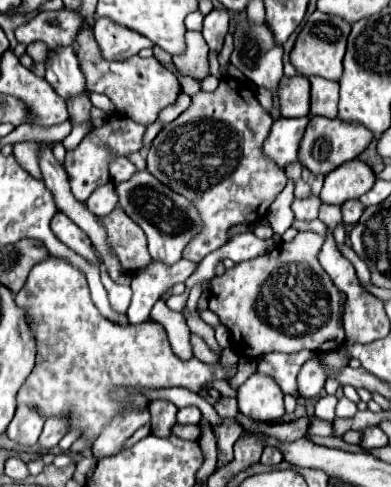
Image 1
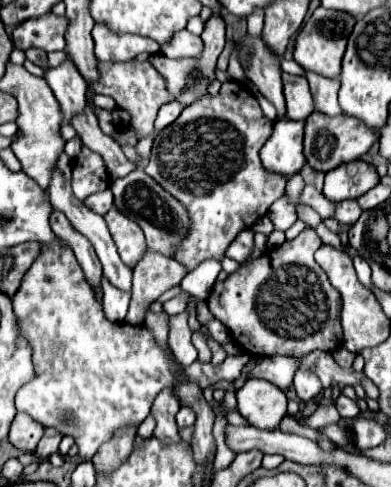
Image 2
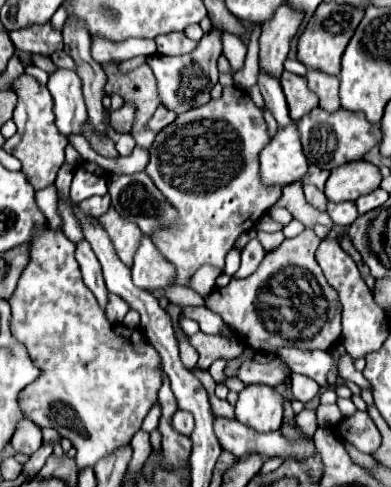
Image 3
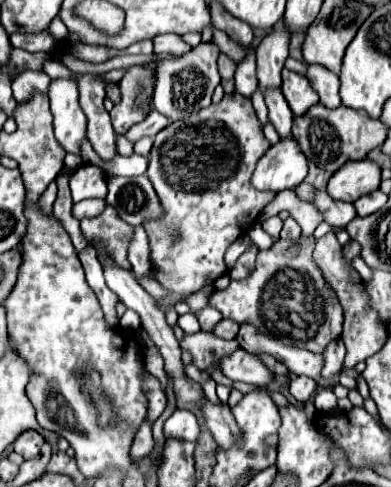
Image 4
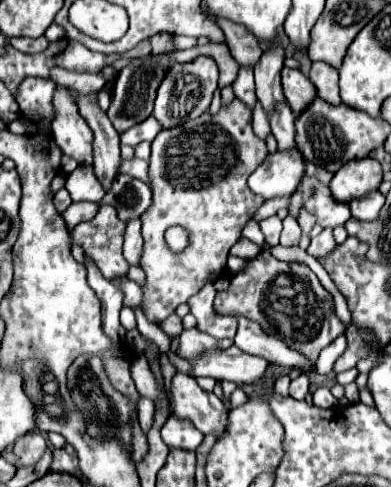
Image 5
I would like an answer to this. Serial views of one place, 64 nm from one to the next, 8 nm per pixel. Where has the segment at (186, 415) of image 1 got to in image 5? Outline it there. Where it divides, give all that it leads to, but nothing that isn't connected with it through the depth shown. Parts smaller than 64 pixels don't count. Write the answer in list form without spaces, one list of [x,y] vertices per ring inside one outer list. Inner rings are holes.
[[[170,416],[162,426],[162,440],[170,448],[196,450],[204,440],[204,434],[196,430],[196,426],[190,420],[180,420],[178,416]]]

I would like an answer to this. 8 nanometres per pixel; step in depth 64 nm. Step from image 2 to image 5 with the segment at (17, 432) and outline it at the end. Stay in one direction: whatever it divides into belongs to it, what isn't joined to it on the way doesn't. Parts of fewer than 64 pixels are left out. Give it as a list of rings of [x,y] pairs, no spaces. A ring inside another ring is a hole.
[[[28,432],[14,444],[14,454],[20,458],[18,466],[36,464],[36,460],[40,460],[40,456],[44,454],[44,450],[46,450],[46,440],[40,432]]]

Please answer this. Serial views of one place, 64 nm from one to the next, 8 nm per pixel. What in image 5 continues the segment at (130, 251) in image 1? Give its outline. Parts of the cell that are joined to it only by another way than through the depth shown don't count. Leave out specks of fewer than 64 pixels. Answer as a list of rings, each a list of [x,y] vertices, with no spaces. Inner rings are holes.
[[[102,206],[92,220],[80,222],[72,230],[72,240],[74,244],[82,244],[88,256],[92,254],[92,260],[96,260],[106,278],[112,278],[116,274],[126,274],[130,268],[122,256],[124,230],[126,222],[116,216],[116,210],[112,206]]]

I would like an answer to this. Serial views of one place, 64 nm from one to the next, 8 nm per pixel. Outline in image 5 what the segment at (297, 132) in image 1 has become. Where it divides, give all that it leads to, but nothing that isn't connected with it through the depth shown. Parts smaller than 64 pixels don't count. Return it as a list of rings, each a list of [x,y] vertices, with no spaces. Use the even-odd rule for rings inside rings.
[[[276,150],[248,178],[248,186],[258,196],[270,200],[294,194],[306,170],[306,160],[298,150]]]

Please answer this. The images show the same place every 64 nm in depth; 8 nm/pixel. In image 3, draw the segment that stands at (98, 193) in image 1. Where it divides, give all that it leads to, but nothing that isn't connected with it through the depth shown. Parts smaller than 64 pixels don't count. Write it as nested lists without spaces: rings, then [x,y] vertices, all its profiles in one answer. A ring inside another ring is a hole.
[[[90,196],[86,200],[80,202],[80,208],[86,212],[86,214],[92,214],[92,216],[102,216],[108,208],[110,208],[110,196]]]

